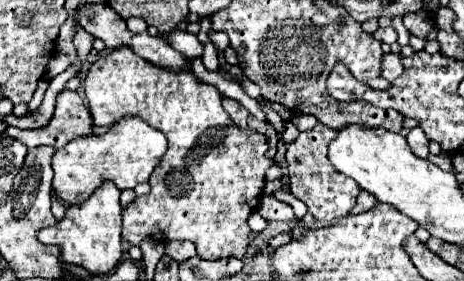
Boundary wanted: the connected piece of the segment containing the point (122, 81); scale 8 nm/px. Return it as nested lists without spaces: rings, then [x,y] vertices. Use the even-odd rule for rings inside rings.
[[[115,48],[111,50],[107,56],[99,58],[97,62],[91,64],[87,78],[85,78],[85,96],[89,100],[89,112],[93,116],[93,122],[97,126],[111,126],[113,122],[117,122],[121,116],[139,116],[143,120],[147,120],[149,124],[153,124],[153,128],[161,130],[167,140],[169,140],[169,148],[165,152],[165,156],[161,158],[161,164],[153,170],[153,176],[149,178],[151,184],[151,192],[147,196],[137,196],[131,204],[127,204],[123,208],[123,240],[127,240],[131,246],[139,246],[145,238],[157,240],[157,242],[169,242],[169,240],[191,240],[197,246],[197,256],[205,258],[205,260],[219,260],[219,258],[241,258],[249,246],[249,226],[247,226],[247,216],[253,212],[253,208],[257,208],[259,204],[259,196],[263,192],[265,186],[265,172],[273,166],[273,160],[265,156],[267,152],[267,138],[263,134],[259,134],[257,130],[241,130],[237,128],[237,124],[233,124],[233,120],[229,120],[229,114],[223,110],[221,106],[221,94],[213,84],[201,82],[191,70],[185,72],[169,72],[167,68],[161,68],[157,64],[149,64],[147,60],[141,60],[141,56],[137,56],[131,48]]]

